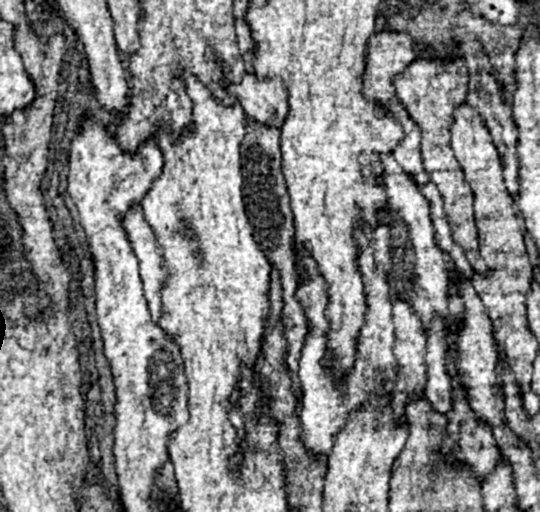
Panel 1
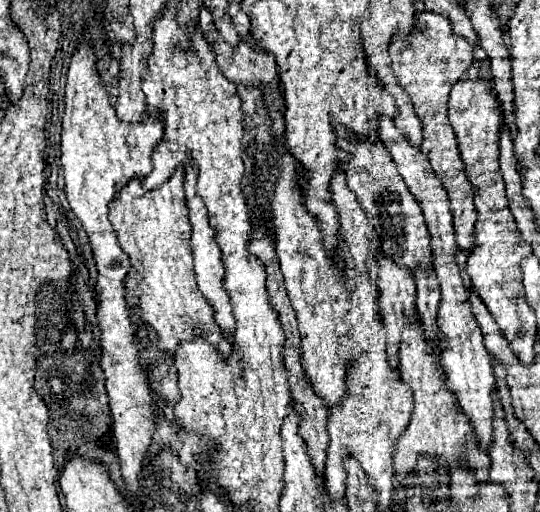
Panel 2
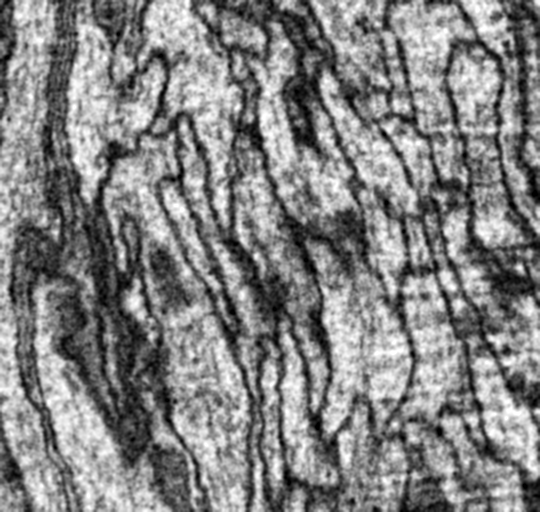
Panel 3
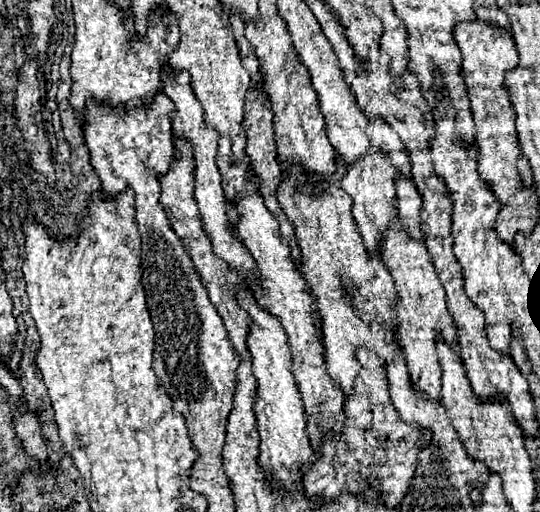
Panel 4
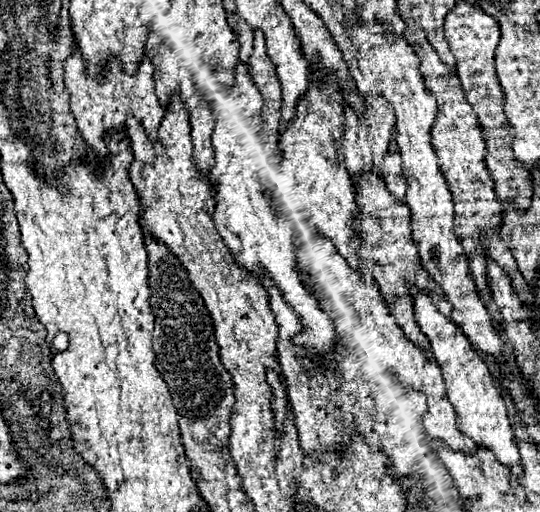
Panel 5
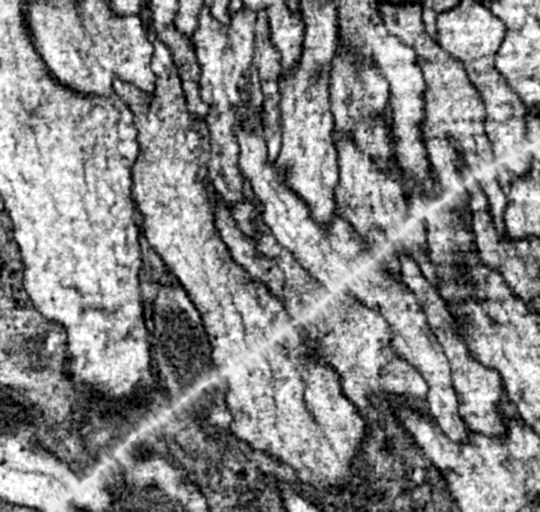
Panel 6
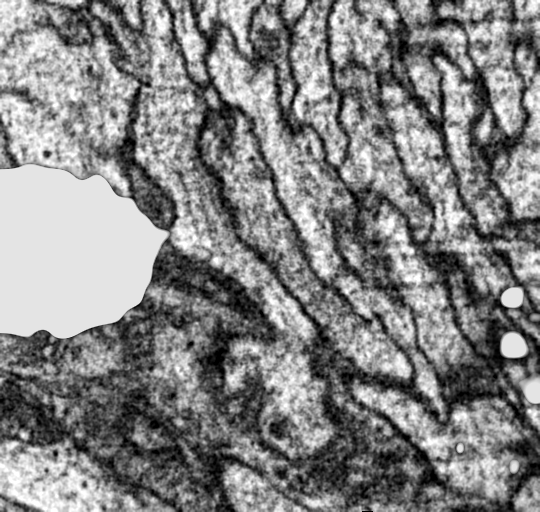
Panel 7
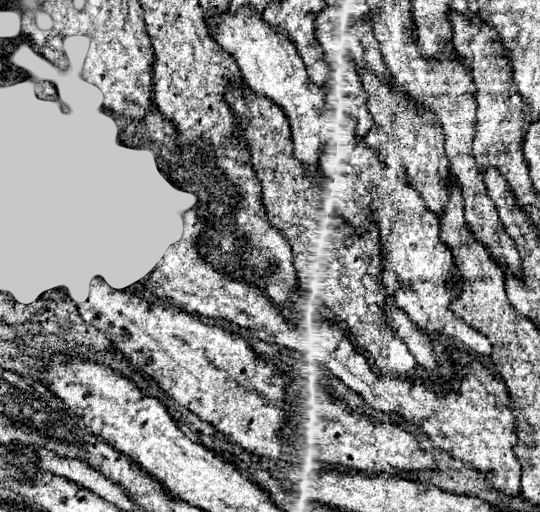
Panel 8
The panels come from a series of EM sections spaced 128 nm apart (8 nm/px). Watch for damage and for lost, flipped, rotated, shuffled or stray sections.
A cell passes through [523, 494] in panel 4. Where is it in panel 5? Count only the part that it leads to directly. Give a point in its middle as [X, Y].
[481, 414]

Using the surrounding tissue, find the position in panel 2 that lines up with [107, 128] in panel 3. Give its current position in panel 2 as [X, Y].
[107, 127]

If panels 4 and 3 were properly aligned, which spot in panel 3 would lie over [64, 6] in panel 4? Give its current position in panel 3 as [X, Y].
[67, 17]

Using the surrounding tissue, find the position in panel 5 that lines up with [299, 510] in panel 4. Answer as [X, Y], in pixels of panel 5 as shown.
[303, 510]

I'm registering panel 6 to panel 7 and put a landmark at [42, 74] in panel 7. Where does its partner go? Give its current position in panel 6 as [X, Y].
[38, 77]

